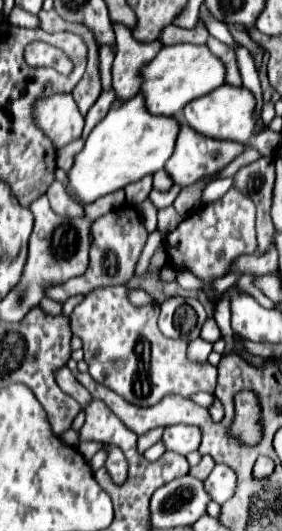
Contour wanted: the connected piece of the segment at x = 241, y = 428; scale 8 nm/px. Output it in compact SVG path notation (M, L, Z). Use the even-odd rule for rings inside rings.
M238 391L234 397L234 419L228 435L242 445L254 447L262 437L262 407L254 391Z

